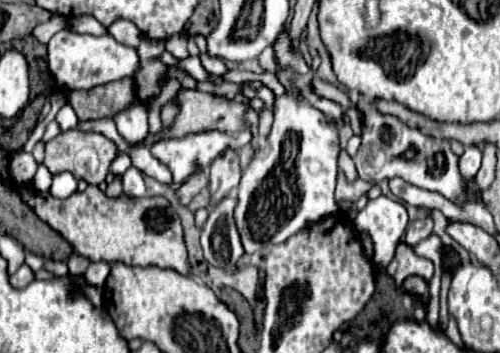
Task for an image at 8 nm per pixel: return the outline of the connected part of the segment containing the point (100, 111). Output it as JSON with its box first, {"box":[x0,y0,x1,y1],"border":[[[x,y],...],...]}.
{"box":[68,77,134,121],"border":[[[132,77],[118,83],[108,83],[90,91],[72,91],[68,103],[76,111],[80,121],[90,119],[114,119],[116,113],[126,111],[134,99],[134,81]]]}

